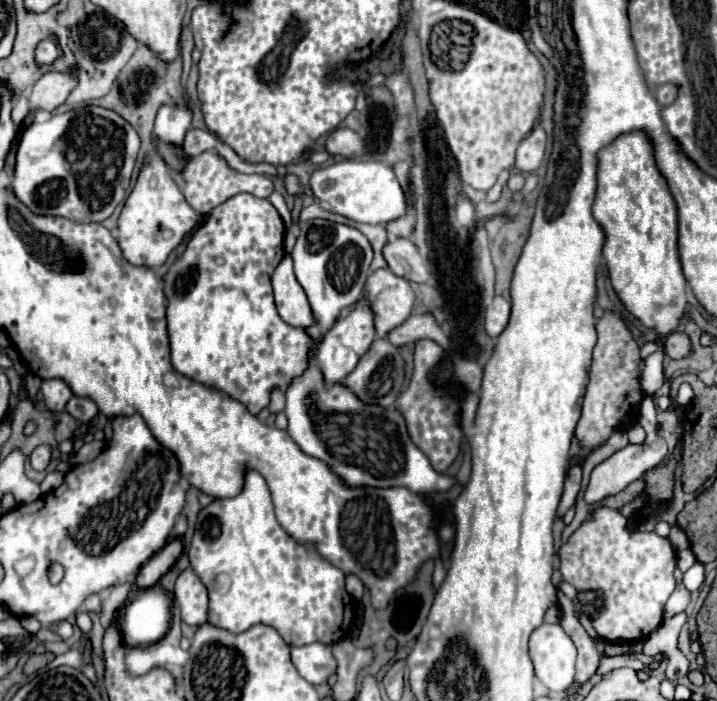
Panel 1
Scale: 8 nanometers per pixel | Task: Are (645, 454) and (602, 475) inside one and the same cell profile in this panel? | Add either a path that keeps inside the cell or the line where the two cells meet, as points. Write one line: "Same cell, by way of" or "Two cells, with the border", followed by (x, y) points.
Same cell, by way of (627, 473)

